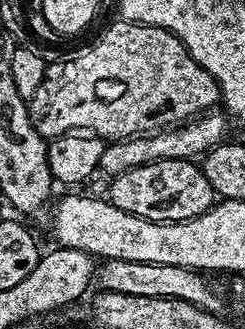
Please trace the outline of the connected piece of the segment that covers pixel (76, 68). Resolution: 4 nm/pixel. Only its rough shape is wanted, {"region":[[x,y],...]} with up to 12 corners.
{"region":[[121,22],[53,60],[47,140],[176,127],[219,102],[172,32]]}

